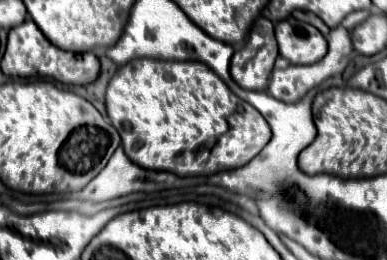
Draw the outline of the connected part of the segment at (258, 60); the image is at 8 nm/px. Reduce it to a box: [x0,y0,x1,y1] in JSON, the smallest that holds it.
[231,16,279,90]

